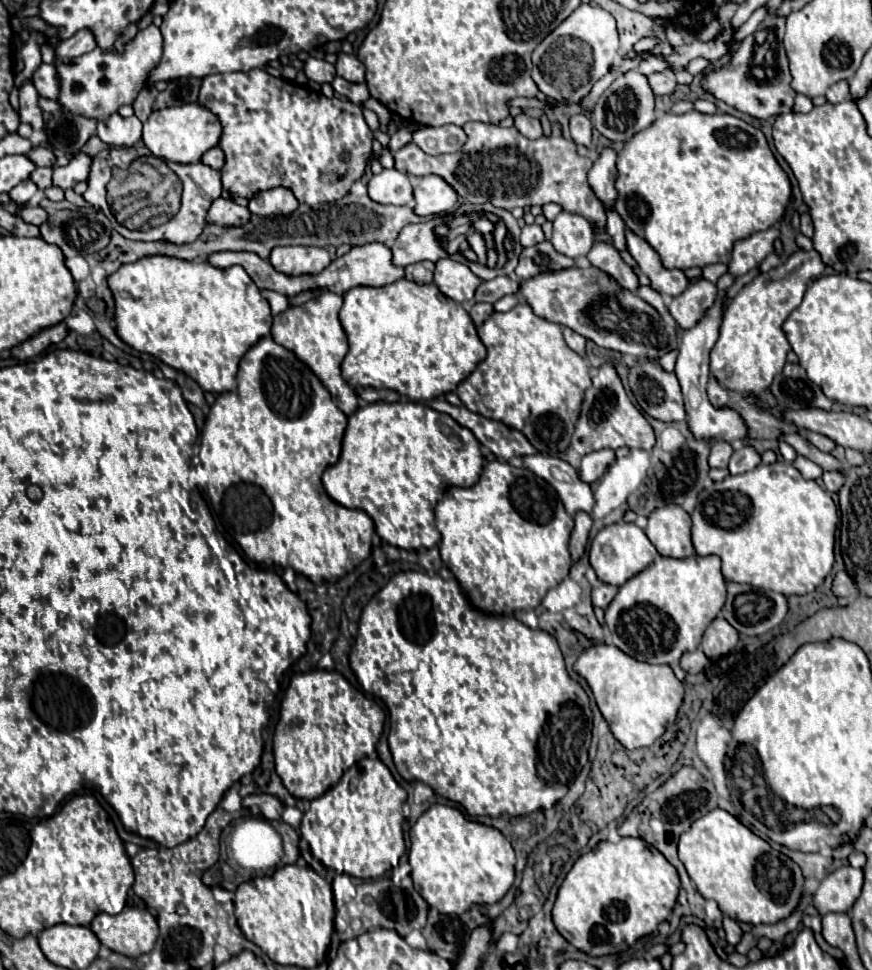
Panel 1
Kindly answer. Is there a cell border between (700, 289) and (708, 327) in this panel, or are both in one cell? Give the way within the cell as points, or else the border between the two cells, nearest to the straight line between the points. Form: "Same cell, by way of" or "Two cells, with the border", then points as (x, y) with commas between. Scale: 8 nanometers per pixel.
Two cells, with the border (681, 330), (691, 329), (695, 326), (707, 313), (707, 310), (711, 309), (719, 293)

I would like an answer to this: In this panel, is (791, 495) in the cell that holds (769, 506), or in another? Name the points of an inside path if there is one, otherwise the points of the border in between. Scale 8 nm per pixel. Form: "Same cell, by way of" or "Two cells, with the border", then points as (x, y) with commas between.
Same cell, by way of (779, 501)

